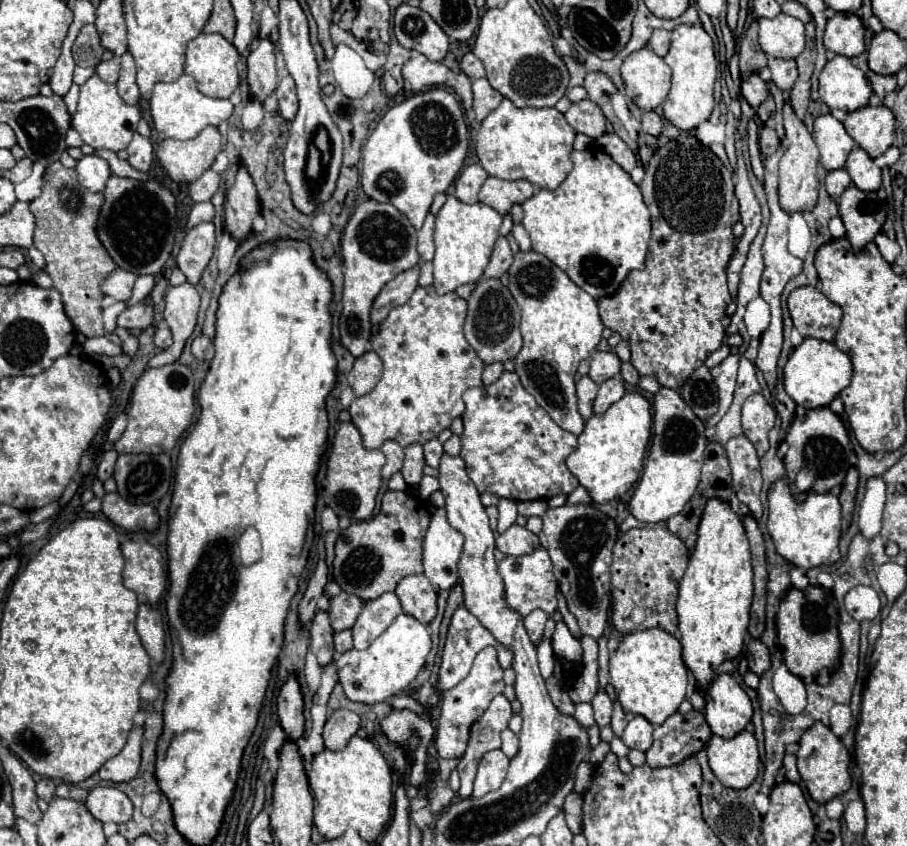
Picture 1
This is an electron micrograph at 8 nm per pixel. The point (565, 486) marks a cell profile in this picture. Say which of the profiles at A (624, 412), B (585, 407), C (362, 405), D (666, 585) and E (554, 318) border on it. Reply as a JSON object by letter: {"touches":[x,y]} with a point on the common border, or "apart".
{"A":{"touches":[567,466]},"B":"apart","C":{"touches":[463,398]},"D":"apart","E":{"touches":[542,407]}}

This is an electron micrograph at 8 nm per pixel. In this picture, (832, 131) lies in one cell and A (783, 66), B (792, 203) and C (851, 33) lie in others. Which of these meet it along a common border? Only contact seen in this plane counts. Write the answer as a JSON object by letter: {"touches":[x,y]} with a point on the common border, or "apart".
{"A":"apart","B":{"touches":[817,147]},"C":"apart"}

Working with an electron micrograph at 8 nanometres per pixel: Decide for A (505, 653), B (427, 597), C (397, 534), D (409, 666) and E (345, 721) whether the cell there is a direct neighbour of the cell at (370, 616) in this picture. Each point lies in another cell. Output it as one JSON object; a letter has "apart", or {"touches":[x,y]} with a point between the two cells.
{"A":"apart","B":{"touches":[399,601]},"C":{"touches":[379,596]},"D":{"touches":[377,636]},"E":"apart"}

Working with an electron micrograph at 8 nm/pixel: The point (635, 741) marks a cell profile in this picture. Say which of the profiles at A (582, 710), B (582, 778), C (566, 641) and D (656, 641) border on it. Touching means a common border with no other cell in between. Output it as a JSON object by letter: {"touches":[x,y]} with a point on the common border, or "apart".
{"A":"apart","B":"apart","C":"apart","D":{"touches":[644,717]}}

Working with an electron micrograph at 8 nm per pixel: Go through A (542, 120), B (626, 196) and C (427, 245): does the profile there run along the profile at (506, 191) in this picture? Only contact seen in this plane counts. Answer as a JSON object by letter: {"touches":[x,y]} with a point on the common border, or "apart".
{"A":{"touches":[514,179]},"B":{"touches":[530,197]},"C":"apart"}

